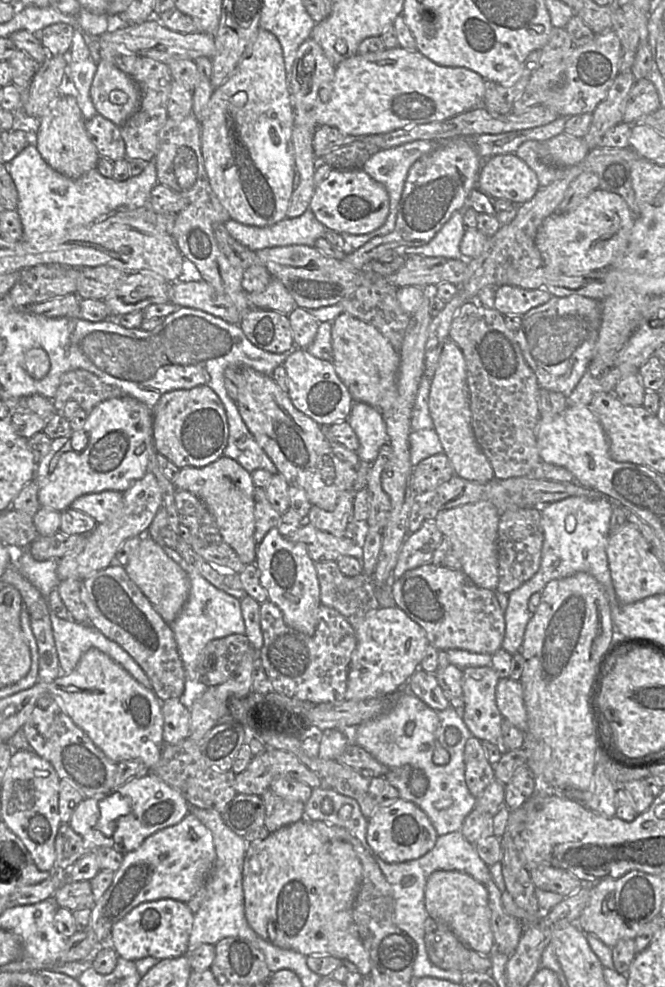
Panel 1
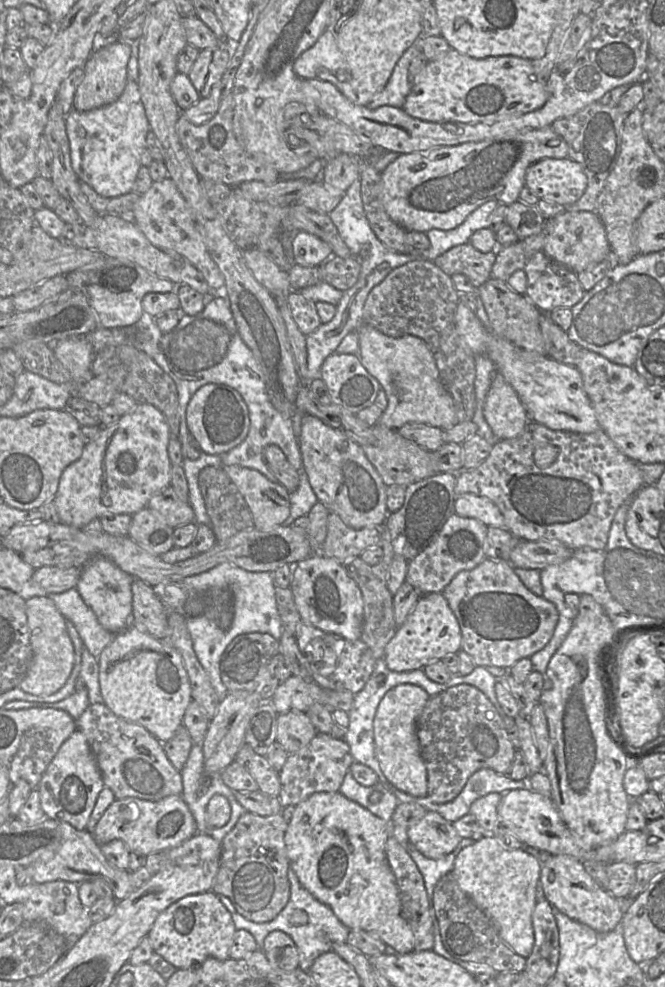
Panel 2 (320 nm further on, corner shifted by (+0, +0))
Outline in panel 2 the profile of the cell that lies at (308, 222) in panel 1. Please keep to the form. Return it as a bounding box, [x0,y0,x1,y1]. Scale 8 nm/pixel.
[328,178,377,259]

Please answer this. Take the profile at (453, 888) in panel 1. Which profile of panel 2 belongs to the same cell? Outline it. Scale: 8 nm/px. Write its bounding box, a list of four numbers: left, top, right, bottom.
[451,835,541,958]

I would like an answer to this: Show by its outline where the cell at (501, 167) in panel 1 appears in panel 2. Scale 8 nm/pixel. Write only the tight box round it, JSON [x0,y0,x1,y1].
[525,158,587,206]

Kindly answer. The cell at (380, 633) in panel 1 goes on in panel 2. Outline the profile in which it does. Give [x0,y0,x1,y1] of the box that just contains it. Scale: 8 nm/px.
[383,594,461,671]

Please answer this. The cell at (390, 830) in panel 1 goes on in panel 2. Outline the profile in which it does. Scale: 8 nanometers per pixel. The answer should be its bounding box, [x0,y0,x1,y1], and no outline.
[407,811,462,858]

